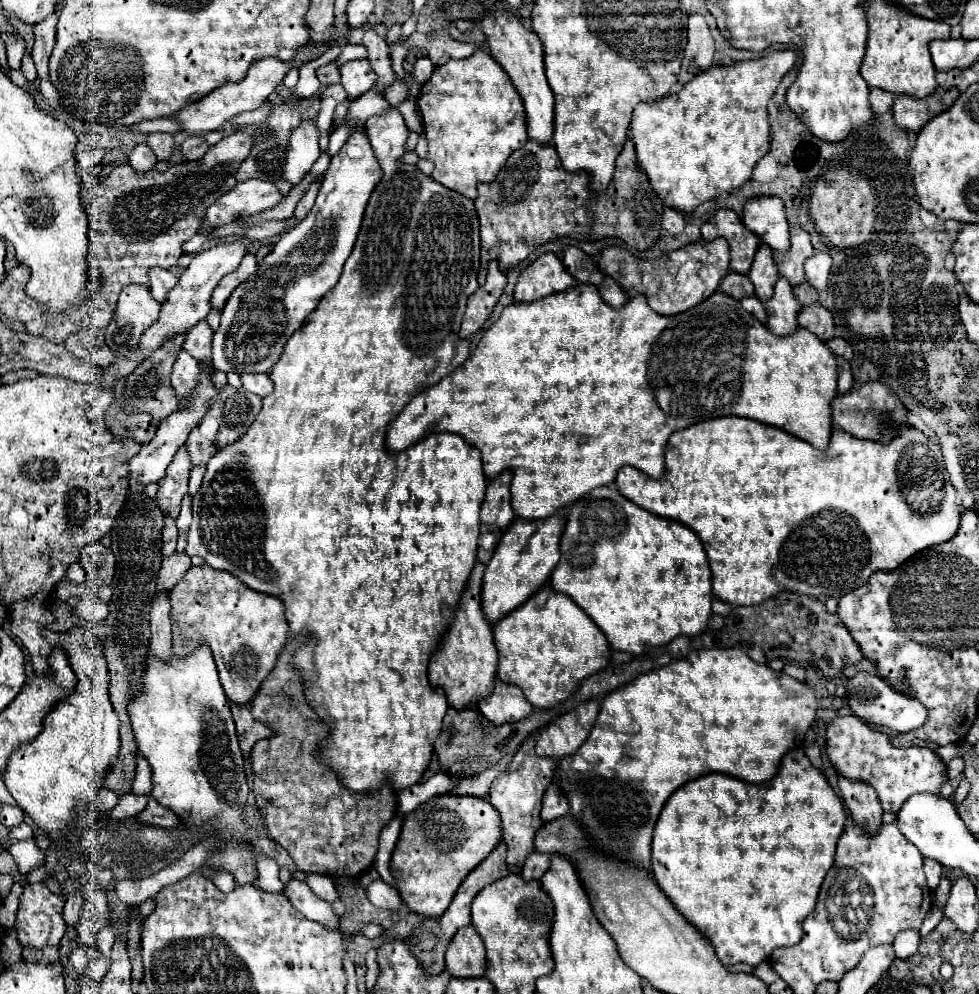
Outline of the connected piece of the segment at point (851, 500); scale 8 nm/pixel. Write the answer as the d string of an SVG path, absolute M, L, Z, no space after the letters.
M718 417L708 419L704 423L690 425L686 429L680 429L680 431L673 433L668 440L664 455L666 469L662 479L646 477L644 473L640 473L634 467L622 467L616 475L616 487L624 497L634 501L642 509L646 509L654 515L678 521L678 523L690 527L692 531L696 531L696 535L700 537L702 545L704 545L708 563L710 563L712 593L714 593L714 597L718 597L720 601L726 601L730 605L758 605L760 601L772 597L772 593L776 593L776 591L770 591L770 575L774 577L776 583L784 585L784 589L788 589L788 591L808 593L810 597L816 597L816 599L826 599L826 597L840 599L842 595L864 585L872 573L894 571L912 555L916 555L924 549L930 549L934 545L950 541L960 527L962 507L956 497L956 489L952 487L952 483L948 479L948 471L944 467L942 453L924 433L920 433L914 427L900 427L898 437L892 439L892 443L888 443L888 445L856 439L856 437L838 429L832 433L828 449L816 451L810 443L800 441L776 427L762 425L752 419L744 419L744 417Z

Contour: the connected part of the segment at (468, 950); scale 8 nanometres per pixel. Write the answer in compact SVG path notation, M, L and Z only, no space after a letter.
M472 925L462 927L448 945L448 973L452 977L482 977L486 971L486 949Z

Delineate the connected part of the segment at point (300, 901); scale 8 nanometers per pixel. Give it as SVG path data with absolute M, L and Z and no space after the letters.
M298 879L288 881L284 887L284 895L306 919L316 921L332 931L340 929L340 915L336 915L336 911L328 901L314 895L314 891L304 881Z

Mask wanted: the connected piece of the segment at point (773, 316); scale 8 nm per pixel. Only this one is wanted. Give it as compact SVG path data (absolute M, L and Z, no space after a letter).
M784 277L778 279L778 283L774 287L774 295L772 295L772 299L768 299L764 303L764 307L768 313L766 325L774 335L786 337L798 329L796 317L798 317L802 305L800 305L800 301L796 301L796 297L792 293L792 285L788 285L788 281L784 281Z

